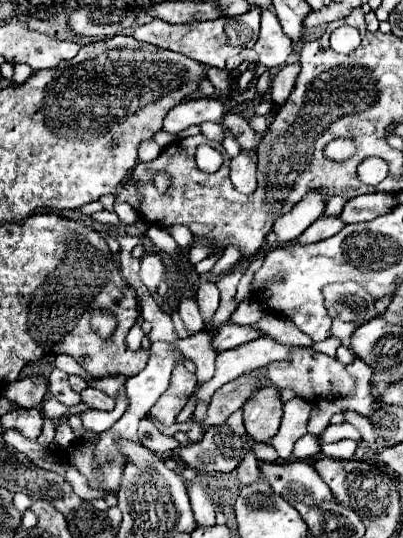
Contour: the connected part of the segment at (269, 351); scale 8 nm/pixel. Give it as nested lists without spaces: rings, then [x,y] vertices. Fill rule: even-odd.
[[[261,337],[255,341],[249,341],[241,347],[235,347],[231,351],[223,351],[217,355],[217,369],[215,369],[215,377],[201,385],[195,393],[197,393],[197,401],[209,401],[211,395],[225,383],[229,383],[231,379],[243,375],[243,373],[251,373],[255,369],[267,367],[273,361],[283,361],[287,359],[291,353],[291,347],[277,343],[271,337]]]

